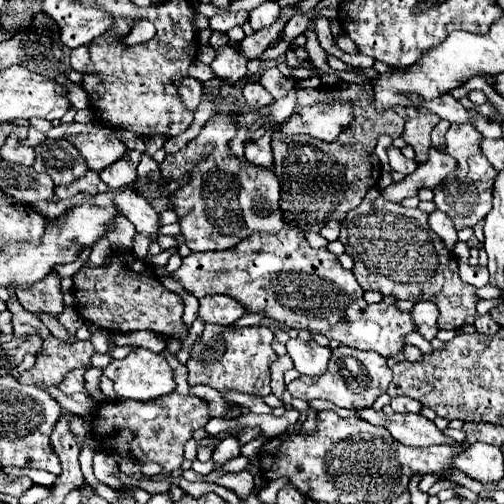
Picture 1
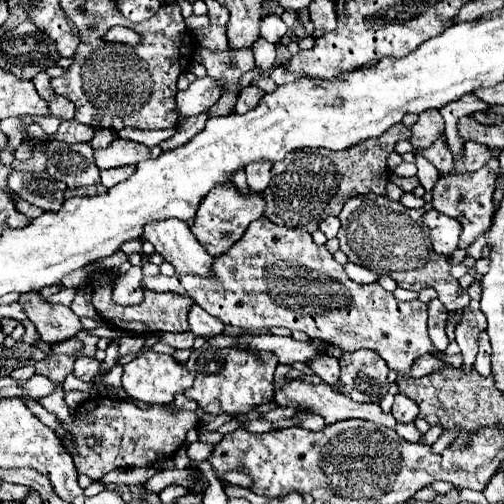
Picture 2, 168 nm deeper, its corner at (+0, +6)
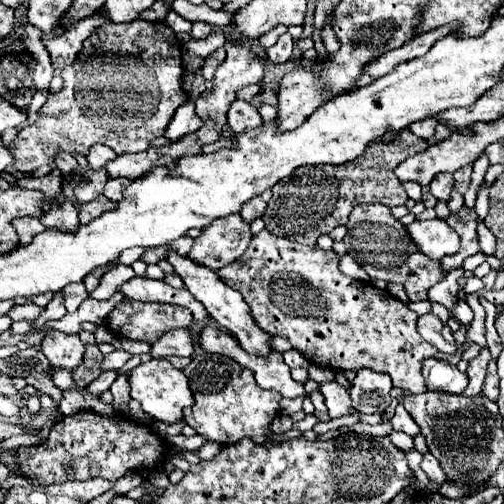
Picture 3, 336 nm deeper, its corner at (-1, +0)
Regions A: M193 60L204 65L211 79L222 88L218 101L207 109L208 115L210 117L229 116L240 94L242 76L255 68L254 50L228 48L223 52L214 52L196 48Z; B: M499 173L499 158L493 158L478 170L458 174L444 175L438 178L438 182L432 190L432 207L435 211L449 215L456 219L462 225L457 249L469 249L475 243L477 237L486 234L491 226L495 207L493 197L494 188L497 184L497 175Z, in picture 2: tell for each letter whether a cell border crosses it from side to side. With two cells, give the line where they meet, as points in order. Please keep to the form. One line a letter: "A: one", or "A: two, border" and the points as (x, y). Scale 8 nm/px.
A: one
B: one

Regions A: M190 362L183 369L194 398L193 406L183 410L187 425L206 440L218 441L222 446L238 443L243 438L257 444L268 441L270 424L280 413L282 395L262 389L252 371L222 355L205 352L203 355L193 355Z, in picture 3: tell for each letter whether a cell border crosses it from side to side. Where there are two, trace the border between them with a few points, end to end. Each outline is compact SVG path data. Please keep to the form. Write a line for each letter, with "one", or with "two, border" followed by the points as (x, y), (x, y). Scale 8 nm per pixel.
A: one

